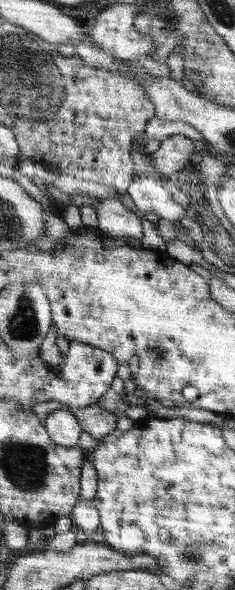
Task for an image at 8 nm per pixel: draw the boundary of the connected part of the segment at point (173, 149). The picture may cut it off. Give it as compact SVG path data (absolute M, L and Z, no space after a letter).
M184 134L168 136L160 142L160 147L150 154L150 162L155 171L164 177L179 172L191 164L191 156L195 154L194 142Z

